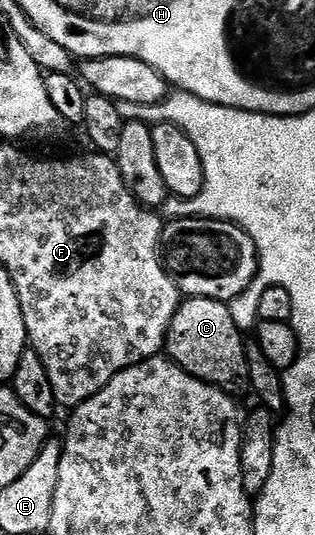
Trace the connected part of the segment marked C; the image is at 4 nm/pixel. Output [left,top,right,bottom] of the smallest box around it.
[167,297,249,396]

